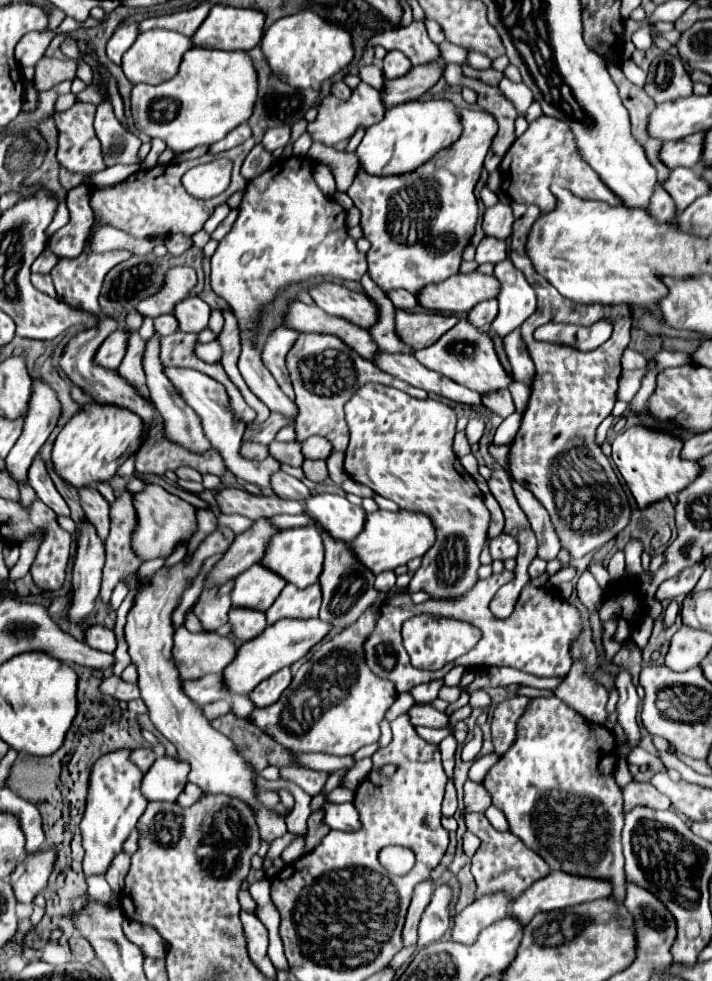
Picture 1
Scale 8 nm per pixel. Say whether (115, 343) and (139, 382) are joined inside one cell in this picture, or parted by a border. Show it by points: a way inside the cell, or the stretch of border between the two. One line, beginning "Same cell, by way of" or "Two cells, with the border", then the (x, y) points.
Two cells, with the border (118, 369), (119, 365), (121, 365), (122, 363), (122, 358), (125, 358), (127, 342), (132, 332)

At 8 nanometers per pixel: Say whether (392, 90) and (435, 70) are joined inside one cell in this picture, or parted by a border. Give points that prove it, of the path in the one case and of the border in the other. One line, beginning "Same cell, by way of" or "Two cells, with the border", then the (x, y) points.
Same cell, by way of (414, 83)

